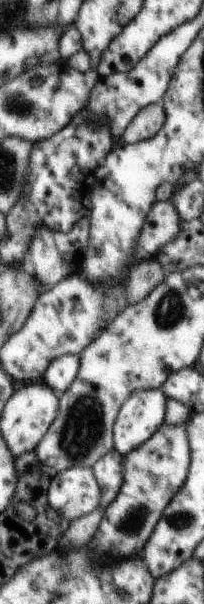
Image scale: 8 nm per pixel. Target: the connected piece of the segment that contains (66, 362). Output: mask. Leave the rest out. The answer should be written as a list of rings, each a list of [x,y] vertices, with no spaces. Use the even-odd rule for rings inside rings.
[[[69,354],[57,357],[55,361],[51,361],[47,371],[42,374],[41,381],[60,395],[71,387],[77,377],[79,368],[80,355]]]

